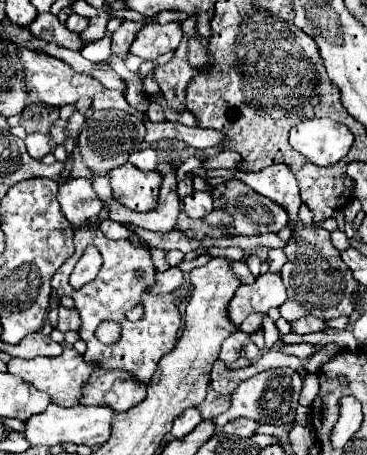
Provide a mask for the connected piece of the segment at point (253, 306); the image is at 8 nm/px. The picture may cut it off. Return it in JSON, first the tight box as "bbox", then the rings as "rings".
{"bbox":[227,273,287,327],"rings":[[[265,273],[259,275],[251,285],[239,285],[233,299],[227,305],[229,321],[239,327],[251,313],[267,313],[271,307],[281,307],[287,299],[281,275]]]}

